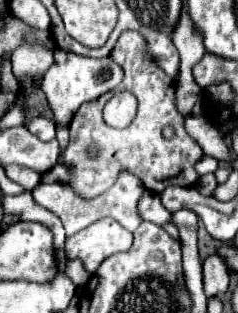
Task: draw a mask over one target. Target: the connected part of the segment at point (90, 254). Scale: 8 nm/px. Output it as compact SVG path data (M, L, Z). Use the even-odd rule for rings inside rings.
M102 219L66 239L66 259L80 259L88 275L110 255L128 251L132 247L132 233L118 221Z

